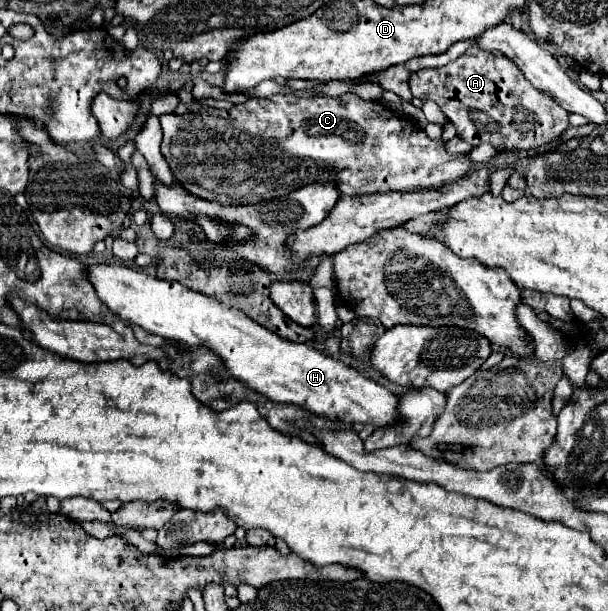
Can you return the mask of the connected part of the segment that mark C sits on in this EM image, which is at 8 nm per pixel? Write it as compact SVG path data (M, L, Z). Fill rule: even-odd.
M275 94L271 98L251 98L233 106L229 112L201 108L185 116L165 114L159 120L163 128L161 154L169 162L175 180L191 196L219 202L223 206L283 198L313 180L335 180L337 190L351 196L393 190L411 192L417 188L449 184L479 168L465 156L449 154L443 140L431 140L423 130L415 130L417 126L409 118L401 118L391 108L379 102L365 102L355 94L343 94L337 98L295 98L291 94Z

